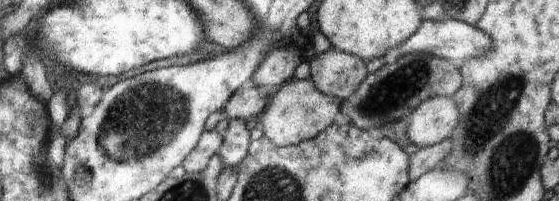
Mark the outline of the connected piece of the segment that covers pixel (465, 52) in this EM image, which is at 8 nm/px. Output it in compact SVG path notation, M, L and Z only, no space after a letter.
M426 21L422 23L421 29L413 35L412 38L406 39L398 51L401 55L406 53L430 53L440 59L448 59L454 65L461 64L465 59L488 55L494 49L493 37L482 31L481 28L463 21Z

